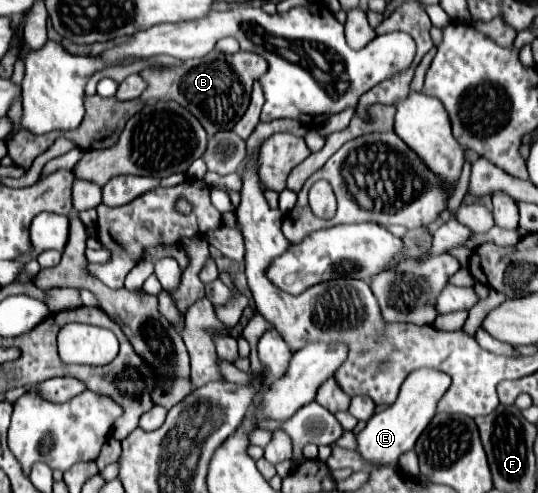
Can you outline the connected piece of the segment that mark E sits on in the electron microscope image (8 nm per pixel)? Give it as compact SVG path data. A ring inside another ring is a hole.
M418 368L418 370L410 372L400 388L398 400L392 406L388 406L386 410L376 412L368 420L366 428L356 436L358 452L362 454L362 458L384 464L384 466L396 466L400 454L414 448L418 436L428 426L428 422L434 418L436 404L444 396L448 386L450 386L450 376L442 370Z

